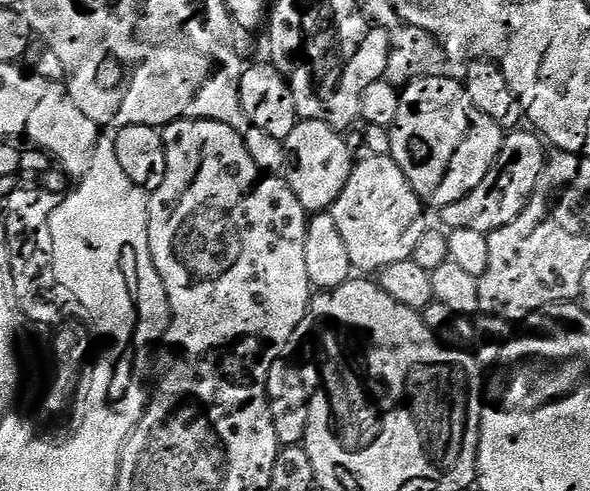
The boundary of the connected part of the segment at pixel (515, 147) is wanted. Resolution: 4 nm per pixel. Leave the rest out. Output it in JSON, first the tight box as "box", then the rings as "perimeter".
{"box":[438,128,546,235],"perimeter":[[[517,128],[505,133],[504,146],[495,164],[490,172],[486,172],[486,180],[482,180],[482,184],[478,184],[474,192],[470,192],[462,200],[454,200],[454,204],[439,207],[438,214],[448,230],[466,228],[469,232],[490,235],[498,228],[506,228],[506,224],[522,216],[546,165],[545,143],[541,135],[531,129],[524,129]]]}

